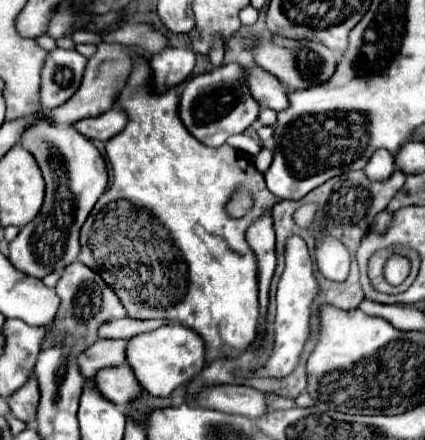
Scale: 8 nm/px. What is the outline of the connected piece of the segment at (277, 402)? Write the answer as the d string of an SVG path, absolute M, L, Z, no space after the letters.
M271 392L266 393L266 400L271 408L277 410L287 410L295 406L294 400L286 399L282 396L276 396L276 394Z

